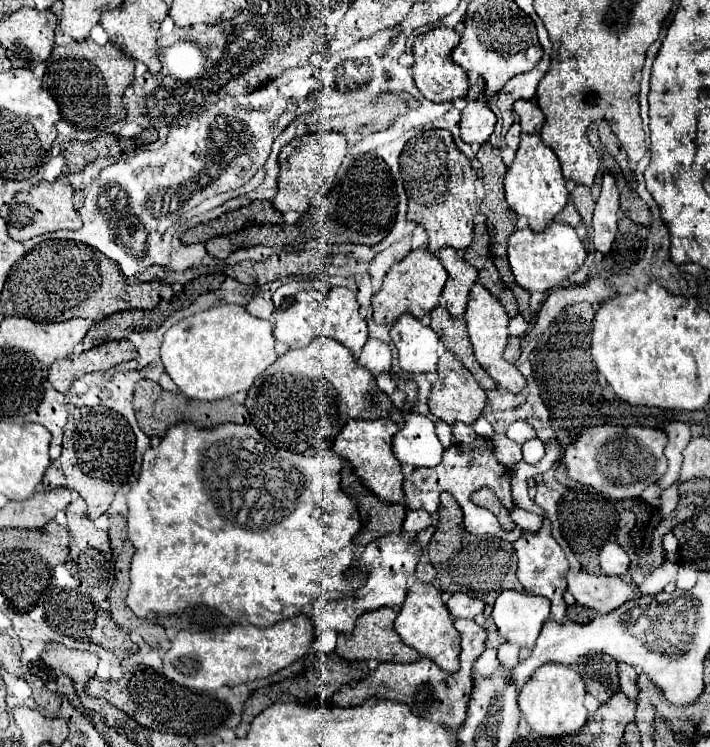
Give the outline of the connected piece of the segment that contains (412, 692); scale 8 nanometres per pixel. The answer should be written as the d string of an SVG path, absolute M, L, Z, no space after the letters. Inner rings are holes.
M454 620L456 630L462 636L462 654L460 654L460 670L450 674L438 668L432 660L428 658L418 658L412 664L380 664L374 674L370 674L362 686L350 688L348 692L338 690L334 694L334 700L338 706L354 706L360 704L364 698L392 698L406 702L412 712L420 714L422 718L428 718L430 722L440 722L446 726L462 726L466 718L466 708L470 702L472 694L472 664L478 660L478 656L486 650L486 630L478 626L474 620Z

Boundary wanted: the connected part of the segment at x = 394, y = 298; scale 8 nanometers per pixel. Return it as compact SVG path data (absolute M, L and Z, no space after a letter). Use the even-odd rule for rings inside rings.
M416 250L416 252L408 254L406 258L400 260L398 264L394 264L388 272L388 296L372 298L376 322L384 322L390 326L404 312L412 314L416 318L422 318L432 308L438 306L438 298L440 298L440 292L448 280L448 272L444 270L444 266L440 264L440 260L434 254L424 254L424 252ZM378 318L384 318L384 320L378 320Z

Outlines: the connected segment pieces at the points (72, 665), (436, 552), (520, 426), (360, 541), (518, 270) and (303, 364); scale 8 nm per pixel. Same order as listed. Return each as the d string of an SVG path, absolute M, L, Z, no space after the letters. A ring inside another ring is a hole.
M48 642L42 648L44 652L44 664L52 666L56 672L64 672L74 682L88 682L98 668L100 654L104 648L98 648L94 644L86 644L82 648L68 648L60 642ZM86 664L86 666L84 666Z
M448 502L438 508L438 526L436 534L432 536L428 544L428 560L436 568L436 588L446 590L446 592L466 592L482 602L486 602L486 618L492 618L492 606L494 600L504 592L504 590L522 590L522 584L516 578L516 552L512 542L506 542L502 538L494 536L476 536L468 534L464 530L464 520L462 520L462 510L458 502Z
M516 420L516 422L512 422L512 426L506 430L506 436L512 438L514 442L518 442L518 444L524 444L526 440L536 438L538 434L536 434L536 430L534 430L526 420Z
M350 466L342 468L340 486L358 504L358 514L362 520L362 530L354 536L354 544L366 546L374 538L380 538L388 532L402 532L406 506L390 504L376 498L362 486L362 482L356 478Z
M552 222L544 232L534 232L530 228L514 230L508 240L508 262L512 274L518 286L522 286L528 292L546 292L554 286L564 284L568 274L582 268L584 258L586 246L570 224Z
M316 338L306 348L300 350L288 350L284 356L280 356L256 382L252 384L246 408L252 416L252 424L280 450L292 452L292 454L312 454L320 450L330 450L334 438L344 428L348 418L390 418L394 422L402 422L400 410L390 402L390 398L376 386L374 376L364 370L352 352L344 348L340 342L332 338Z

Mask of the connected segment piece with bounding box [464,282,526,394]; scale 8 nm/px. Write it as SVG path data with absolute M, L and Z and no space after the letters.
M474 284L470 290L470 298L468 298L468 308L464 314L466 320L466 328L468 328L468 336L472 340L474 346L474 356L480 362L480 366L492 376L492 380L500 386L506 388L508 392L522 392L526 386L524 376L520 374L518 368L514 368L514 364L506 362L502 358L502 352L506 348L506 338L508 338L508 316L504 312L504 306L500 306L500 302L482 286L482 284Z

